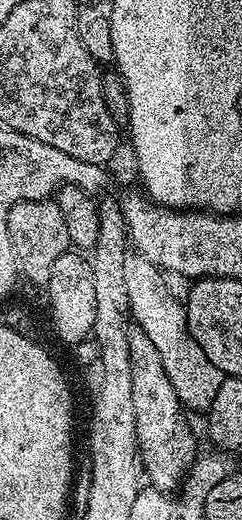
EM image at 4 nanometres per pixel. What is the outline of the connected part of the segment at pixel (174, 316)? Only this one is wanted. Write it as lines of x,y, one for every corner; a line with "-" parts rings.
133,250
127,251
124,258
124,286
128,286
129,315
133,323
152,338
152,346
160,350
160,358
164,362
164,370
182,399
187,409
202,408
209,410
212,398
216,398
216,390
220,390
220,382
224,373
212,362
208,362
208,354
204,354
201,346
190,337
190,329
186,326
186,310
181,299
178,300
162,285
164,273
148,258

